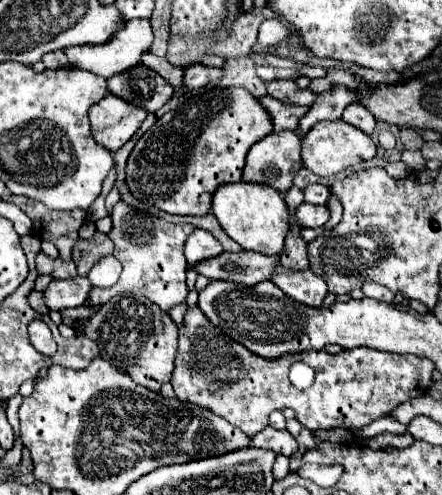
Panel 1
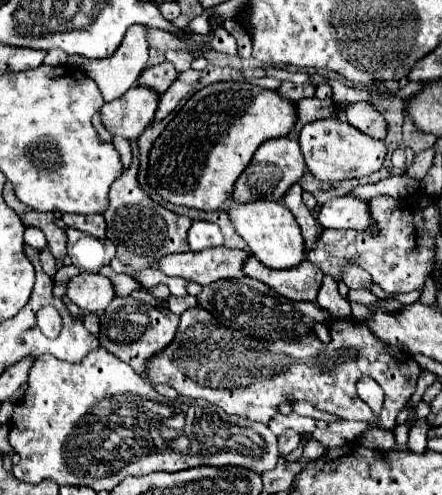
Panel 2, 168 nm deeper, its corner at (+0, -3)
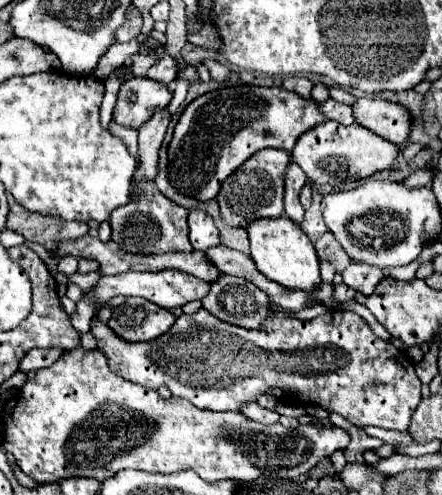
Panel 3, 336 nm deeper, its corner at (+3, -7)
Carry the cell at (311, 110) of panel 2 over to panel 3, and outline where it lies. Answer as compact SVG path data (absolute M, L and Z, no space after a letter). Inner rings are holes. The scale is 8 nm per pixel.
M332 98L320 102L318 106L320 106L320 112L324 112L328 120L336 120L336 122L346 124L346 126L356 122L356 118L354 118L354 114L352 114L352 108L346 106L346 104L340 104L340 102L332 100Z

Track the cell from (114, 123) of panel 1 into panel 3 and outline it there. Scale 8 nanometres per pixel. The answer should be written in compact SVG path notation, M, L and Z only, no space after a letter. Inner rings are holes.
M132 78L120 86L112 120L120 126L140 128L156 110L166 108L170 100L172 92L168 86L150 78Z

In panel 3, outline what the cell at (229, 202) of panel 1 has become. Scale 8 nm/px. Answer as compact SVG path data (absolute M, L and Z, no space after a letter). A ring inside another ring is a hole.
M286 214L276 220L256 220L246 228L250 240L250 256L256 262L256 268L270 280L290 288L312 292L320 284L320 268L318 254L314 244L302 232L298 224L294 224Z

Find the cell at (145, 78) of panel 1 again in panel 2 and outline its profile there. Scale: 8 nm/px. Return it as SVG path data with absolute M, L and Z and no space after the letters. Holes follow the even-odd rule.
M165 60L163 64L145 68L143 74L141 74L141 78L139 78L139 84L149 86L149 88L153 88L155 92L163 94L163 92L175 82L175 78L177 78L177 70L175 70L175 66L173 66L171 62Z

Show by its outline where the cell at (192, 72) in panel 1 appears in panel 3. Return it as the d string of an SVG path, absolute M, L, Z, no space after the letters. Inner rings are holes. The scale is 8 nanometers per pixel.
M162 108L142 128L138 128L138 148L140 148L140 166L136 170L138 180L154 180L158 148L164 140L170 118L172 118L170 110Z

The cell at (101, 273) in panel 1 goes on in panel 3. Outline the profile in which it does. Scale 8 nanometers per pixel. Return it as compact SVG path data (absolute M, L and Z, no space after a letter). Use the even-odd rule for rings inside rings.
M190 210L188 226L190 226L190 242L192 242L194 250L206 250L206 248L220 244L218 228L206 212Z

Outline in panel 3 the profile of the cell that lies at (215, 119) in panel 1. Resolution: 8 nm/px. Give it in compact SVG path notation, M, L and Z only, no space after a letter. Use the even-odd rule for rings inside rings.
M232 84L220 90L212 90L192 100L182 112L174 128L172 140L168 144L168 180L180 194L202 200L202 202L210 202L218 196L222 182L232 172L236 172L254 152L262 148L282 148L290 152L302 132L306 132L308 128L324 120L326 116L318 110L318 104L314 100L306 100L284 88L260 88L260 86L248 86L248 84Z

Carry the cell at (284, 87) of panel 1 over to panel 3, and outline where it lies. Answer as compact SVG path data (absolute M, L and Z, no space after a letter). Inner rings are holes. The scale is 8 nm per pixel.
M294 78L294 82L292 82L294 86L290 88L292 92L296 92L298 96L304 96L304 98L310 98L310 90L312 90L312 82L310 80L306 80L306 78Z

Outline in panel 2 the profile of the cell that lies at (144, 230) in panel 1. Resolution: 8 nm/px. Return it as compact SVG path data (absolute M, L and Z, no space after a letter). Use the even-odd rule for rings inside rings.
M137 138L129 140L131 146L131 166L115 180L115 184L111 186L109 192L109 208L103 214L107 220L107 238L117 246L117 258L135 268L135 270L143 270L149 268L155 260L163 258L165 254L173 254L173 252L187 252L187 230L191 226L191 218L187 216L179 216L171 210L167 210L165 206L159 206L155 200L151 200L145 190L141 188L139 180L137 180L137 172L139 172L139 146L137 146Z

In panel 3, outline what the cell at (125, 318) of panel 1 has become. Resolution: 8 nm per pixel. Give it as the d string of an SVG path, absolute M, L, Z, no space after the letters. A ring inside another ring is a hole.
M126 298L126 302L120 306L116 306L112 310L112 316L108 320L108 326L112 328L112 332L118 332L122 336L122 340L128 342L150 342L156 340L158 336L162 336L164 332L168 332L168 328L174 324L176 316L144 298Z

